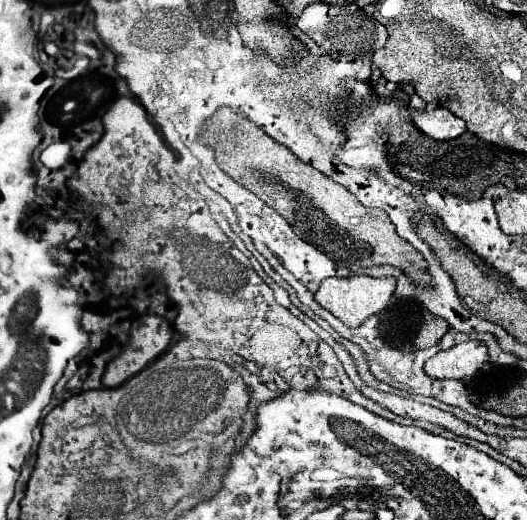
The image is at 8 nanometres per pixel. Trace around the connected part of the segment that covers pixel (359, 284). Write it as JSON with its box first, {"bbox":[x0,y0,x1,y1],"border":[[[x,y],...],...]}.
{"bbox":[316,275,396,327],"border":[[[354,275],[354,277],[328,277],[322,281],[316,291],[316,301],[336,315],[348,327],[362,325],[368,317],[384,311],[388,301],[396,289],[396,277],[370,277],[370,275]]]}

